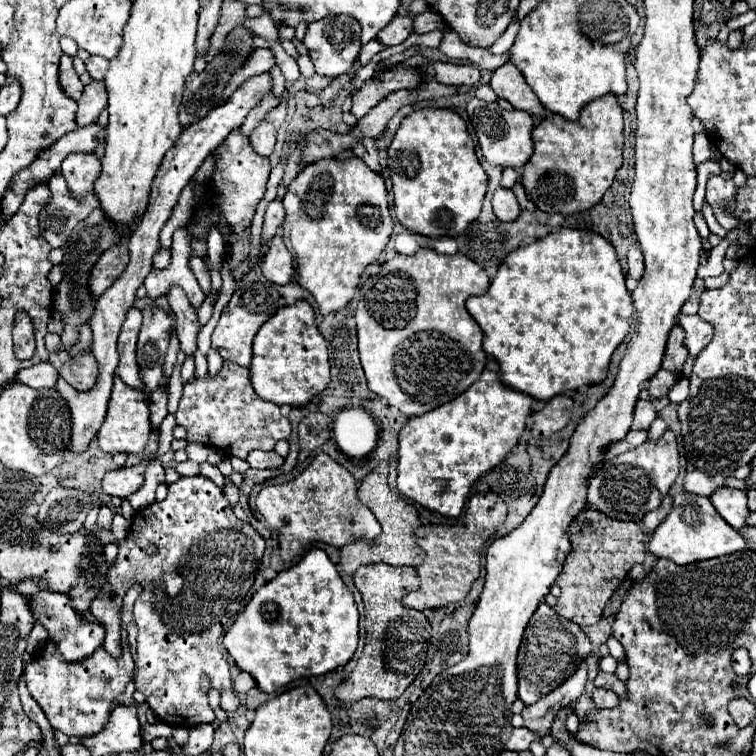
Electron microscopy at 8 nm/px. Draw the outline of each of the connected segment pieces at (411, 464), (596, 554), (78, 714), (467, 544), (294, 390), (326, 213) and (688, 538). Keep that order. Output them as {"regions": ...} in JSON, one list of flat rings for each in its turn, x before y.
{"regions":[[[490,359,470,391,422,417,410,417,402,427,396,489,430,511,444,517,458,517,472,483,502,463,518,443,530,415,530,405,532,397,500,383,498,363]],[[586,509,570,525,572,553,568,555,562,575,556,579,562,595,554,611,564,619,578,623,580,627,596,625,602,617,602,609,612,597,614,589,626,579,634,563,644,563,646,543,644,533,634,521,618,521,602,515,600,511]],[[134,585,124,595,122,615,120,615,120,635,122,635,120,657,112,657,110,653,106,653,104,647,100,647,98,651,94,651,94,655,90,655,90,659,82,659,82,663,66,663,62,655,58,655,58,651,50,647,50,641,46,641,46,645,38,651,38,655,26,663,24,677,30,695,38,701,50,725,62,731,64,735,82,739,82,735,96,735,98,731,102,731,102,727,108,723,110,717,110,705,114,693,116,695,124,693,128,681,132,679,134,661,132,661,130,645,126,641,126,627,132,621,132,607,140,593,142,593,142,585]],[[478,493,468,501,466,511,452,525,428,525,418,527,416,543,424,549,424,563,416,569,420,577,420,589,408,593,402,603,410,609,438,609,450,603,462,601,472,583,480,577,480,551,494,531,506,521,506,503,494,493]],[[308,301,282,307,260,327,254,337,250,381,262,399,290,407,302,407,326,389,330,383,328,347,316,327,314,309]],[[320,159,308,165,286,189,286,219,282,223,284,243,294,255,294,281,312,293,322,315,344,309,358,287,362,271,378,259,392,235,392,217,388,211,388,191,380,173,372,171,362,159]],[[682,491,674,497,670,515,654,529,650,543,648,543,648,551,654,553,658,559,664,557,678,565,688,565,688,563,696,563,696,561,704,561,704,559,712,559,712,557,720,557,720,555,730,555,730,553,742,551,742,549,746,549,746,541,740,537,740,533,736,529,732,529,716,513,710,499,692,495,686,491]]]}

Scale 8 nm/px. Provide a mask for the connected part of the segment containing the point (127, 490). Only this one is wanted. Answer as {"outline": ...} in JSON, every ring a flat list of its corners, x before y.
{"outline":[[154,453,147,457,145,462,138,463,134,467,122,467,122,469,114,469,114,471,106,473,104,479,102,479,102,491,106,495,116,495,116,497,122,497,122,499,136,493,144,483,147,464,155,458,156,454]]}

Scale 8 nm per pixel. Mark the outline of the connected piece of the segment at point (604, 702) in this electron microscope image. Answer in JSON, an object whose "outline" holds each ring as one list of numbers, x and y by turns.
{"outline":[[594,689,592,691,592,701,598,709,602,707,616,707,618,705,618,695,612,693,612,691,606,691,606,689]]}

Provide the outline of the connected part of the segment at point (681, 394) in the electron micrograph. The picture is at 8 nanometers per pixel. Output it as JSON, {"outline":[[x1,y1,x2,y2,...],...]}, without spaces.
{"outline":[[688,377,678,379,678,383,676,383,676,385,670,389,670,393,668,393,670,401,672,401,672,403,682,403,682,401,688,397,688,385,690,385]]}

